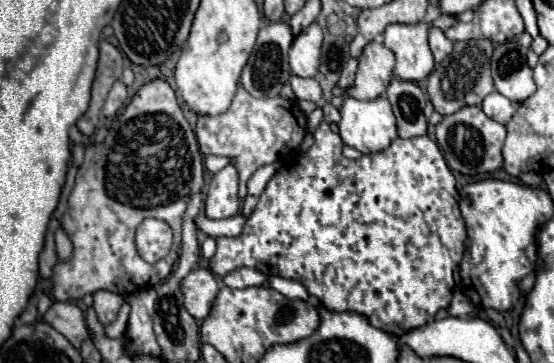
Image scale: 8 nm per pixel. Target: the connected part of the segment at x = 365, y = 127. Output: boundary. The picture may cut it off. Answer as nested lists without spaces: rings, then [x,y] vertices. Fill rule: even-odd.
[[[385,96],[377,98],[377,100],[355,100],[355,98],[347,98],[341,106],[341,122],[339,122],[339,134],[343,138],[343,142],[355,150],[359,150],[361,154],[373,154],[373,152],[381,152],[385,150],[395,138],[397,138],[397,126],[395,126],[395,116],[391,110],[391,104]]]

